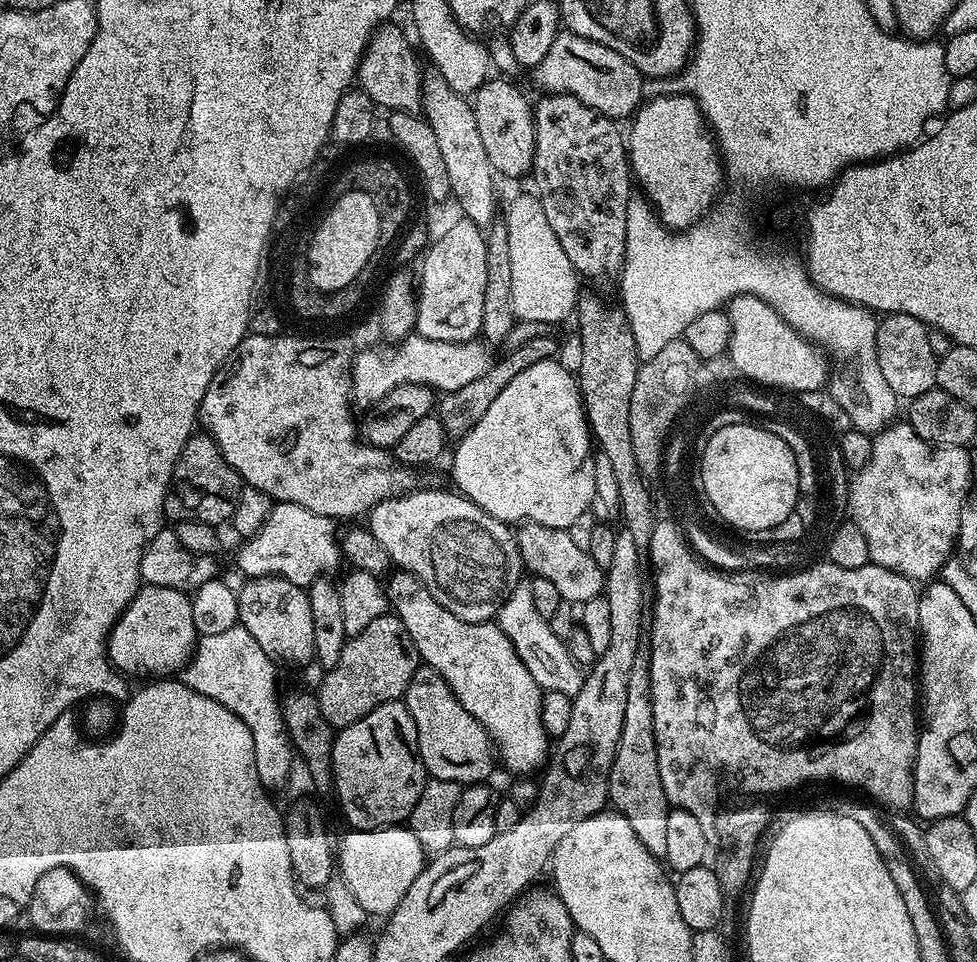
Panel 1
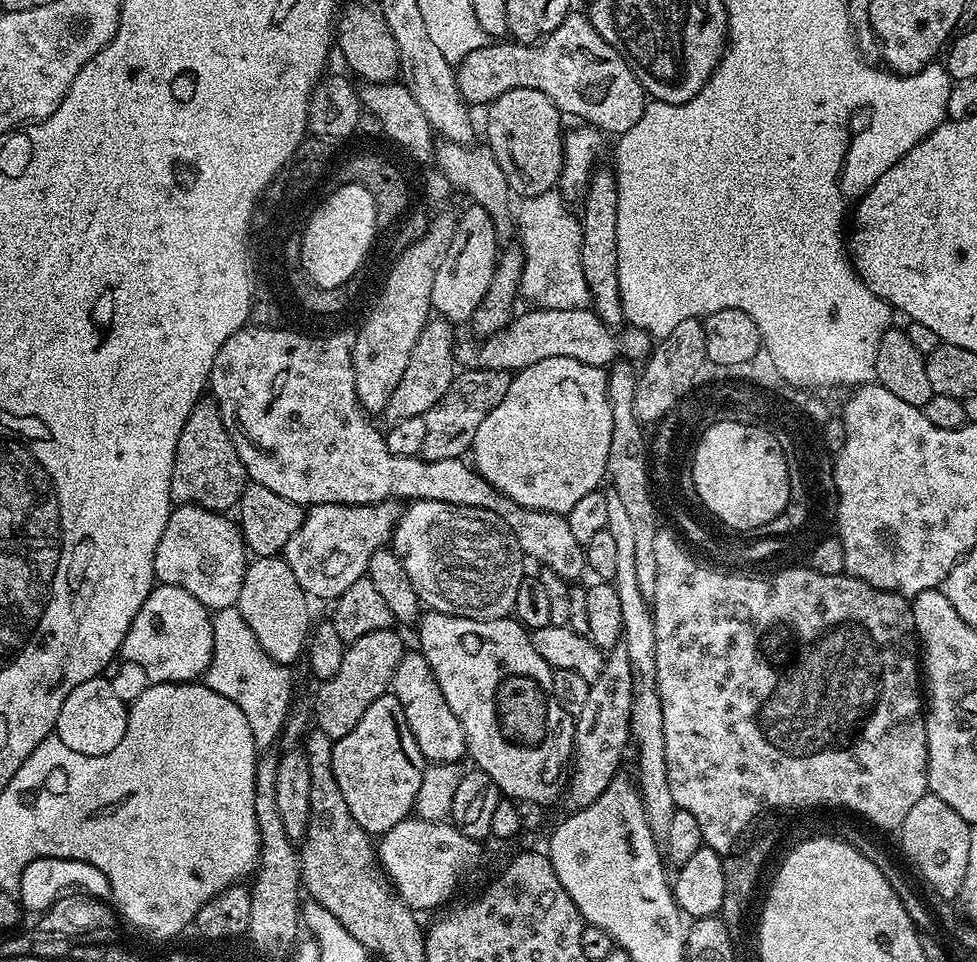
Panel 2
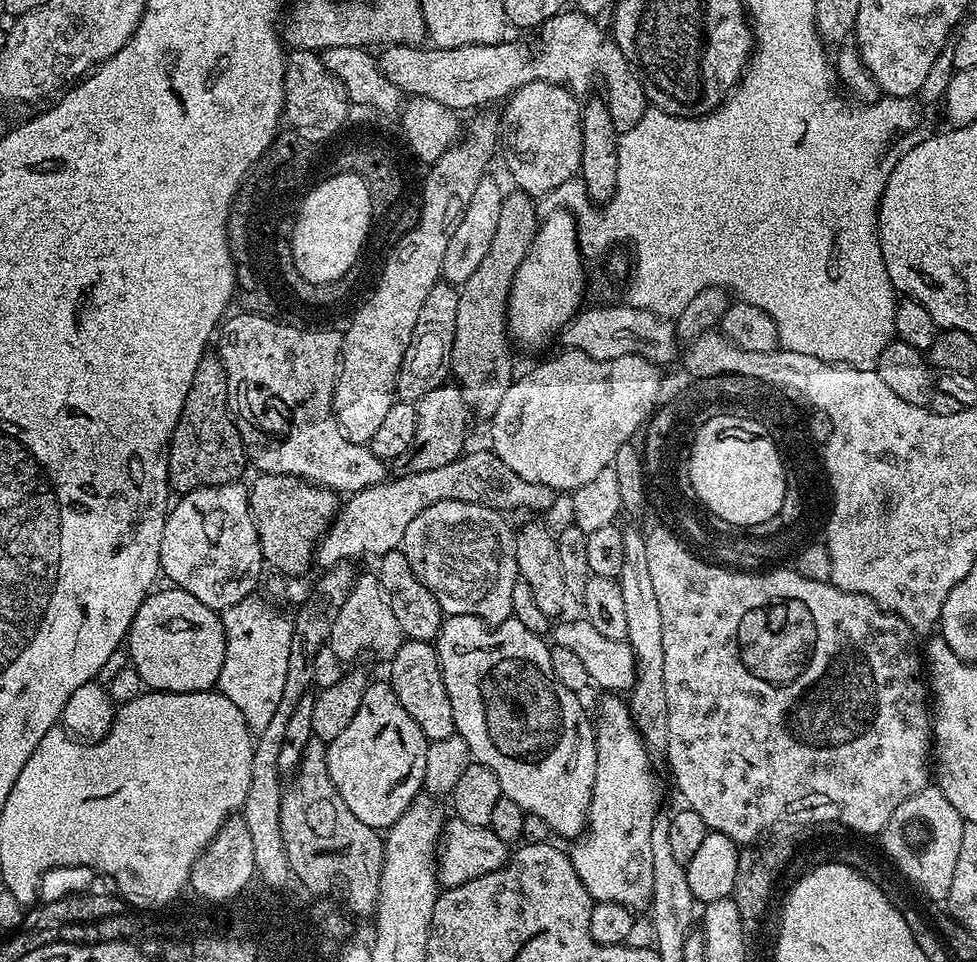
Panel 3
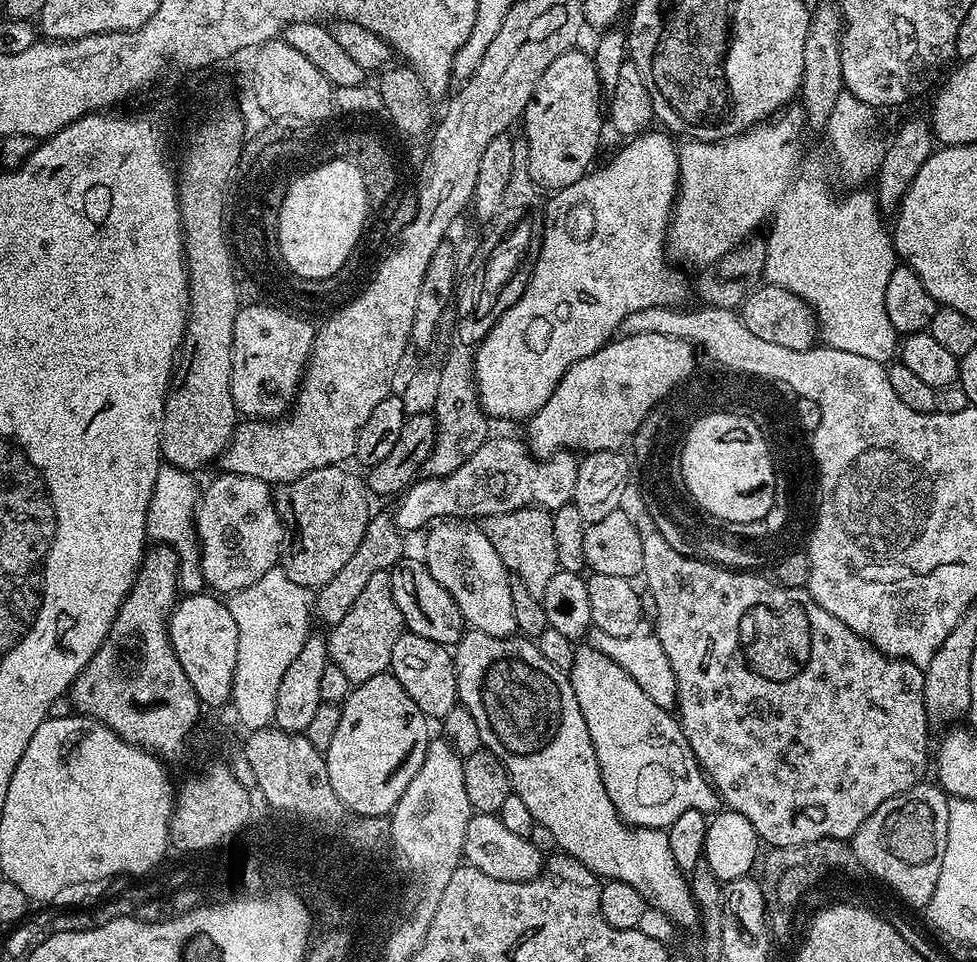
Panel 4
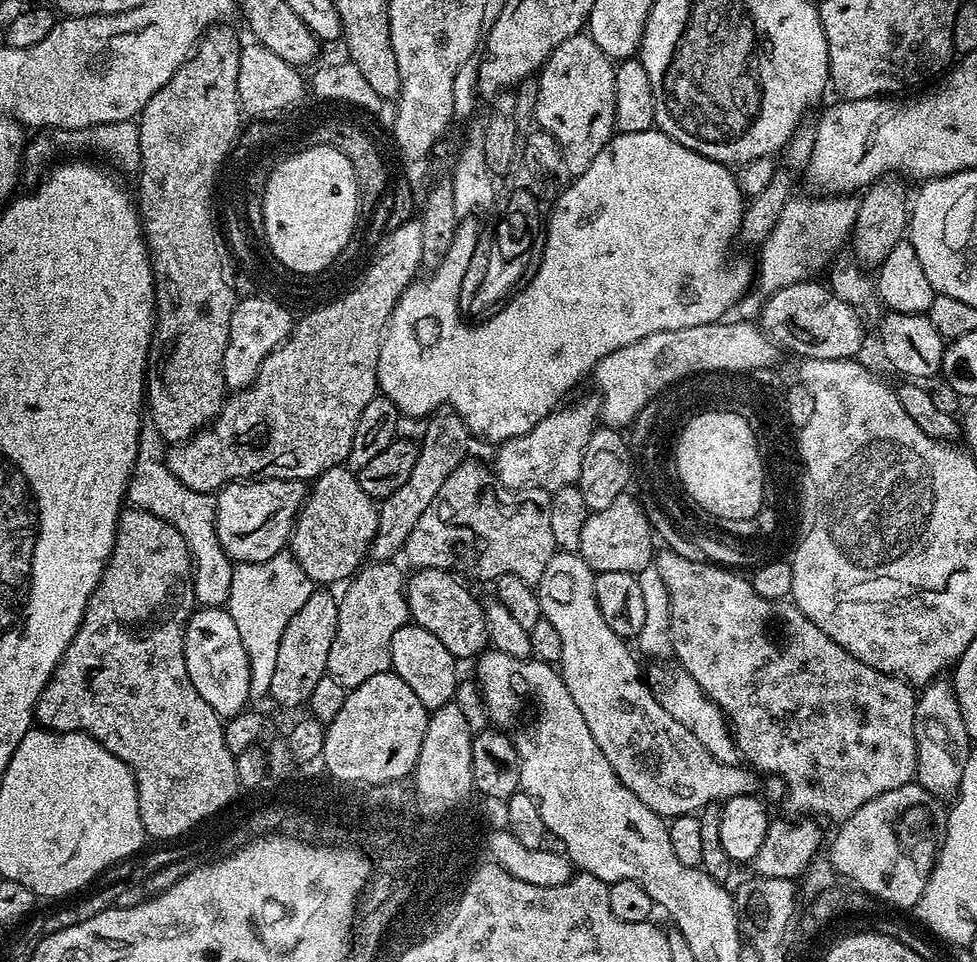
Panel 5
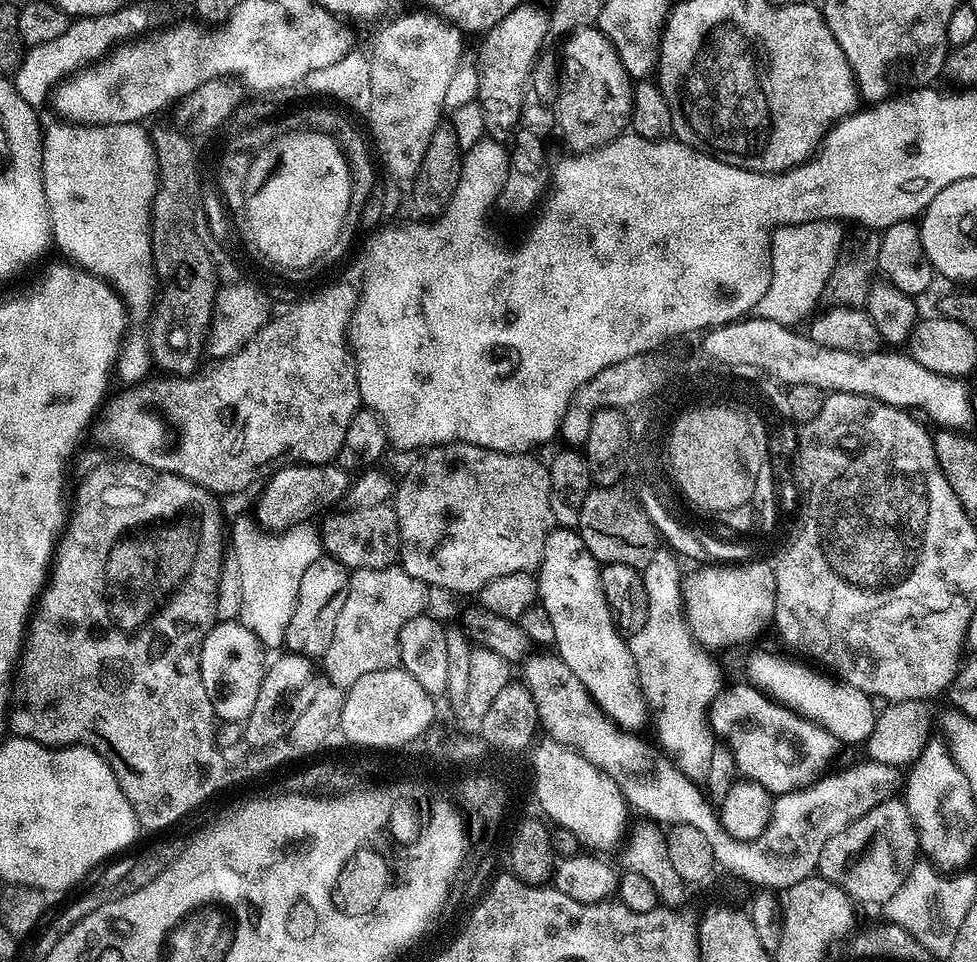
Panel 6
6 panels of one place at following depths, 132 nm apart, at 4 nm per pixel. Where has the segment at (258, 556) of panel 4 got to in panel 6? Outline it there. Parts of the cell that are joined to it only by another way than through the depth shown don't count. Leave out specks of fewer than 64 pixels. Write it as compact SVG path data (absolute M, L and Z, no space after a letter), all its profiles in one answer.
M289 463L284 467L288 468L277 467L275 469L277 472L269 478L268 485L261 490L260 497L256 500L254 520L265 533L279 534L287 531L288 528L294 527L295 524L311 521L313 519L311 516L315 512L321 511L320 513L323 513L325 510L339 505L336 503L347 497L350 487L349 473L335 463Z

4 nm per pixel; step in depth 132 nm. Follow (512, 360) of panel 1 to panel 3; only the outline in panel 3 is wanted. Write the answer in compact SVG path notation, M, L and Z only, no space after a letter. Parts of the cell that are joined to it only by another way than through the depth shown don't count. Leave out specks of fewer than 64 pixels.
M445 382L440 387L422 394L422 398L415 401L415 406L418 427L414 429L414 439L410 441L406 454L402 454L394 461L394 468L397 468L395 471L401 476L438 470L438 466L446 466L459 460L466 452L464 443L468 440L470 412L455 383Z

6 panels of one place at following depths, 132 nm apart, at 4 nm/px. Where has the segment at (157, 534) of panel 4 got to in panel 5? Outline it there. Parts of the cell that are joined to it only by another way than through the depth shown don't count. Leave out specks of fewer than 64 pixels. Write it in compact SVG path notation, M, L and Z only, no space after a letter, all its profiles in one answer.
M154 434L140 436L139 454L128 485L129 501L133 507L152 512L156 517L170 522L186 538L187 546L192 550L193 588L197 603L206 608L223 607L229 598L234 564L217 540L216 497L213 493L191 490L184 482L179 482L163 460L165 450L160 437Z

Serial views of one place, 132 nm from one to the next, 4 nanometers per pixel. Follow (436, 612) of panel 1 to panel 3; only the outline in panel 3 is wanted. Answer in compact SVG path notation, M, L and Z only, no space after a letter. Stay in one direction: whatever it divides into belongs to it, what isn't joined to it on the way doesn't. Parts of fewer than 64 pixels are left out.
M448 616L436 635L434 647L450 698L455 735L470 746L473 761L494 770L501 793L518 802L525 814L538 814L557 837L576 838L586 827L594 790L596 729L593 721L588 721L589 713L580 705L580 699L554 678L549 645L544 642L526 630L522 622L511 618L487 628L477 616Z

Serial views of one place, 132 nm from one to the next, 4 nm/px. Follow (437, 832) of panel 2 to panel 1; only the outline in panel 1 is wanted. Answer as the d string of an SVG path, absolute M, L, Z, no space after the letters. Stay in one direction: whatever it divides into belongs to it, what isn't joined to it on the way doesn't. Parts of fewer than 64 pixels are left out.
M408 826L348 830L338 840L338 874L346 886L350 886L350 894L358 898L358 906L362 906L369 917L391 916L425 863L425 850Z

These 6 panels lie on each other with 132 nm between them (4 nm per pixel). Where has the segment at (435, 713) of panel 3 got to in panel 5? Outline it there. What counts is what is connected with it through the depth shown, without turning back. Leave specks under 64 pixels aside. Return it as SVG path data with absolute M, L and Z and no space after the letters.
M406 623L394 633L394 639L390 642L390 658L392 659L391 671L395 672L410 690L422 702L422 706L429 710L435 710L453 703L456 694L458 675L456 676L457 657L442 646L442 641L434 638L430 630L422 630L422 626L414 623Z

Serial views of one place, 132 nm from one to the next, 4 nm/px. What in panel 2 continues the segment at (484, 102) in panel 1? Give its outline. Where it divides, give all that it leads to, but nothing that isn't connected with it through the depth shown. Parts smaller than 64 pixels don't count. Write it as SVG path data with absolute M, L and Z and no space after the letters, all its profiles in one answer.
M515 88L502 94L487 105L488 125L484 132L488 135L486 147L494 154L498 166L502 166L502 174L506 174L506 182L513 193L520 198L537 196L543 192L553 191L559 185L562 158L564 157L564 132L560 128L562 113L546 94L529 88Z

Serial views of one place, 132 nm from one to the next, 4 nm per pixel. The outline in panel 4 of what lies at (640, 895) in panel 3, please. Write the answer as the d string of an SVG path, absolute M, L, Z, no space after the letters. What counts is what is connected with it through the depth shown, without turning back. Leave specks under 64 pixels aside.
M577 647L570 679L594 742L606 794L627 824L666 830L686 810L712 814L721 807L720 795L696 761L679 719L669 709L654 706L618 662L594 647Z

